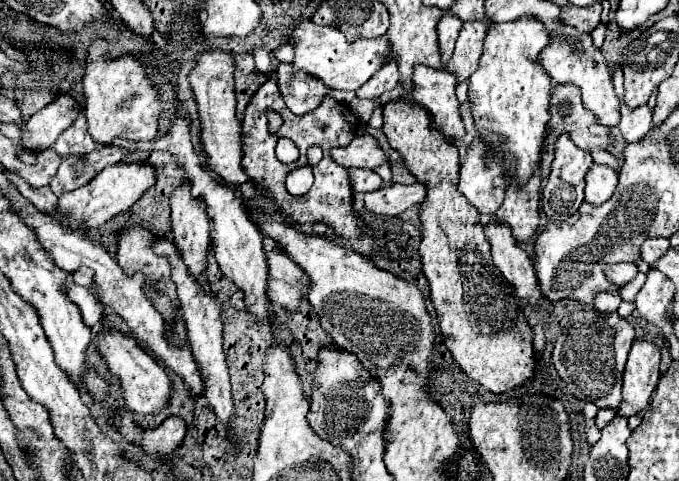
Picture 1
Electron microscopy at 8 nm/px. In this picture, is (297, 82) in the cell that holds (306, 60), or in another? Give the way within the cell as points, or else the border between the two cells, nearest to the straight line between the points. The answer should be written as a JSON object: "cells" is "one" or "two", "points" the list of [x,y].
{"cells":"two","points":[[293,62],[294,70],[310,73],[312,76],[318,77],[321,81],[323,81],[323,83],[328,88]]}

